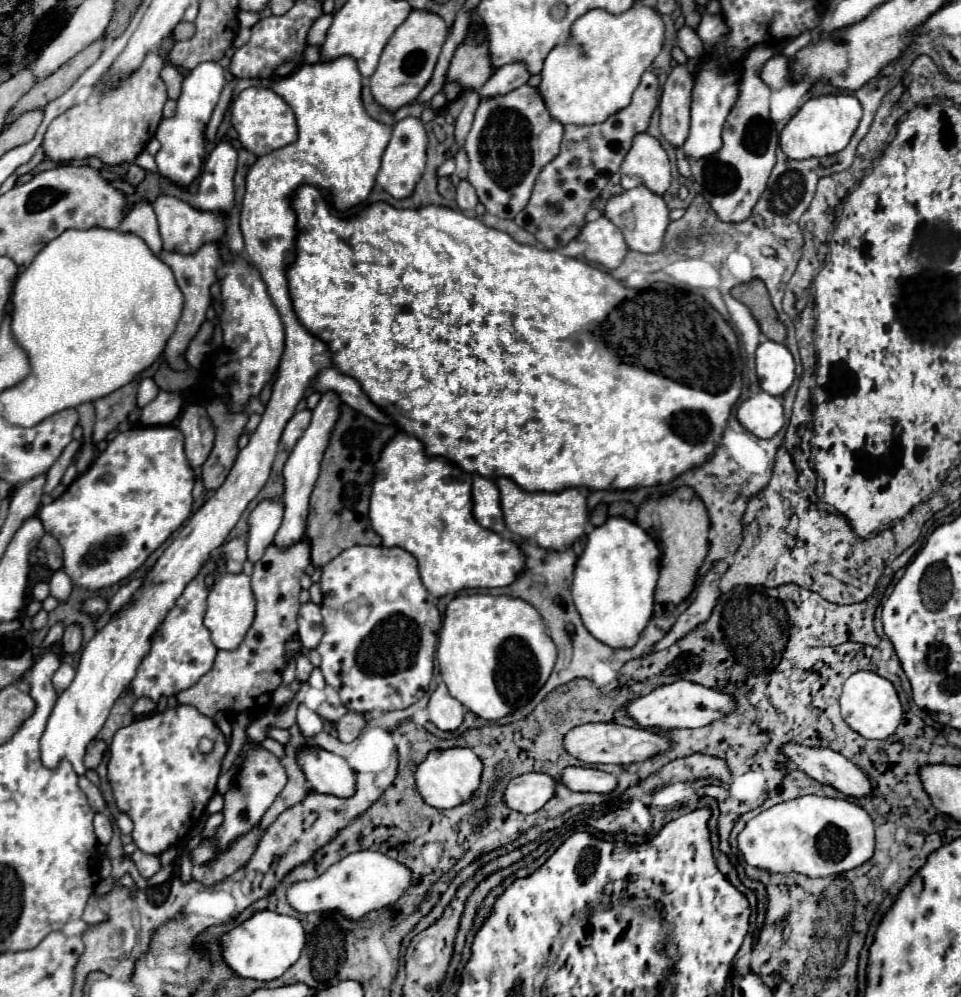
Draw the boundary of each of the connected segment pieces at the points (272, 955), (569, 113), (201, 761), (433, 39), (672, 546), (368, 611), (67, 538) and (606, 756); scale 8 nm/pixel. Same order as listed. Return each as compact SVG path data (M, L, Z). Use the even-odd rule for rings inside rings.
M271 910L255 912L251 918L235 926L233 930L219 936L221 946L221 958L223 962L241 978L253 978L253 980L273 980L281 976L289 966L293 966L299 960L299 954L303 950L305 934L303 926L293 916L283 916Z
M633 6L623 14L609 14L605 10L591 10L583 14L571 28L571 40L555 46L545 58L541 70L541 96L547 104L549 114L561 124L595 124L603 122L607 116L619 112L631 102L633 90L639 86L639 80L645 70L651 68L651 62L663 48L665 26L661 16L649 6Z
M177 704L173 708L165 708L163 712L155 712L147 718L133 720L129 726L115 732L113 742L109 746L109 764L107 764L107 780L113 790L115 804L119 812L125 812L133 820L131 838L139 850L145 854L163 854L171 844L177 844L193 824L198 823L207 802L215 794L217 778L221 774L221 762L229 750L229 744L217 724L201 714L195 706ZM199 740L213 740L213 750L209 754L199 752Z
M413 10L387 42L379 66L375 74L369 78L373 98L389 112L395 112L401 106L413 102L431 80L445 38L447 38L447 26L441 16L429 10Z
M679 486L671 494L665 494L661 498L643 500L637 510L637 524L651 532L661 548L661 576L655 588L655 600L659 604L679 604L691 594L697 570L707 556L709 516L703 500L695 494L691 486Z
M353 546L349 550L343 550L337 558L333 558L329 564L323 566L323 576L321 576L321 594L323 594L323 602L321 602L321 616L323 616L323 626L325 626L325 634L317 646L317 652L321 654L321 672L325 676L325 682L335 688L341 696L343 706L347 706L353 712L371 712L371 710L379 710L379 712L389 712L389 710L403 710L411 704L415 704L419 698L423 698L423 694L429 688L429 682L433 678L433 654L437 648L437 634L439 634L439 626L441 626L441 614L437 610L437 598L433 594L429 594L425 590L425 586L421 584L419 578L419 570L417 570L417 562L415 556L409 554L407 550L401 548L385 548L385 546Z
M131 428L109 440L107 448L81 476L71 482L67 492L55 502L41 506L37 516L41 518L45 532L59 540L65 562L63 570L73 584L95 592L137 572L147 556L189 518L193 508L193 484L195 472L183 450L183 434L177 428Z
M581 724L571 728L563 738L563 748L575 756L577 760L583 760L585 764L631 764L631 762L643 762L647 758L653 758L659 752L665 752L669 748L669 740L653 734L645 728L629 728L621 724Z

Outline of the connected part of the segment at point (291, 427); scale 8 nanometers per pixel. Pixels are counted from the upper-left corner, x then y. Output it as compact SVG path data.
M303 410L303 412L297 412L285 426L283 430L283 436L281 436L281 442L287 446L287 448L293 448L295 442L303 436L303 432L307 430L311 422L311 410Z

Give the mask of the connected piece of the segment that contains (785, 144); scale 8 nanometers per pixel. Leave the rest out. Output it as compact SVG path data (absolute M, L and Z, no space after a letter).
M825 94L807 100L801 110L789 120L789 124L781 130L779 146L791 160L805 160L805 158L821 158L829 154L841 152L853 132L857 130L857 124L861 120L861 104L853 94Z

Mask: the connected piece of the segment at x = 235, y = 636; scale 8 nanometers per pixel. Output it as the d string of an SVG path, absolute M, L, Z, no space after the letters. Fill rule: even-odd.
M225 572L219 580L215 580L207 596L207 610L203 622L211 632L213 644L221 650L235 650L235 646L239 646L239 642L245 638L253 618L255 618L255 598L251 594L249 576L243 572L239 574Z

